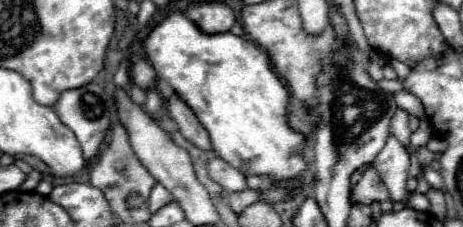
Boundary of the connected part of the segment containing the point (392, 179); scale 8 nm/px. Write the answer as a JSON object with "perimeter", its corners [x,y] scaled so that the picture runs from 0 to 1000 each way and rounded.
{"perimeter":[[[849,595],[836,612],[832,648],[806,709],[819,780],[844,850],[844,885],[862,885],[862,859],[879,850],[883,780],[883,674]]]}

